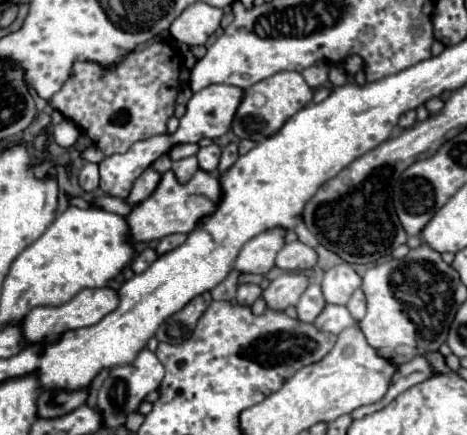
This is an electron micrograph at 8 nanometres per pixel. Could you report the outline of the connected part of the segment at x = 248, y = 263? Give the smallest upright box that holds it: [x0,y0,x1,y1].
[235,227,287,275]

